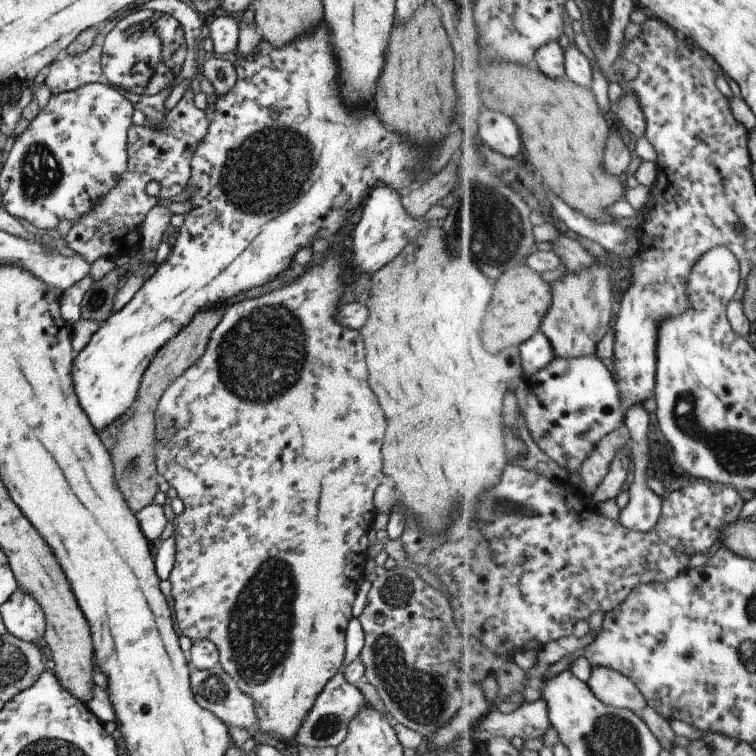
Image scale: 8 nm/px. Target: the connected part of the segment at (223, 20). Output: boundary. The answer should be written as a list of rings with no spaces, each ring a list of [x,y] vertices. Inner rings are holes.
[[[219,16],[207,21],[204,36],[211,40],[215,54],[225,54],[235,50],[239,36],[238,28],[239,25],[233,17]]]

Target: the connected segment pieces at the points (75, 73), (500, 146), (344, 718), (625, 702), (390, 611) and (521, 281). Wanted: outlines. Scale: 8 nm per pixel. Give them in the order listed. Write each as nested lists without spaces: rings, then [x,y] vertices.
[[[120,15],[118,18],[113,20],[105,20],[103,22],[103,27],[99,32],[95,35],[93,39],[93,44],[85,51],[83,54],[79,54],[79,56],[63,56],[61,60],[55,59],[51,66],[47,68],[47,75],[45,76],[43,83],[47,88],[49,88],[50,94],[61,94],[61,92],[67,92],[69,90],[73,90],[83,86],[84,84],[89,83],[101,83],[109,85],[109,81],[105,76],[103,76],[102,70],[100,69],[100,54],[101,54],[101,45],[105,35],[118,21],[121,19]]]
[[[484,108],[478,122],[480,141],[508,157],[524,156],[524,141],[517,123],[502,112]]]
[[[342,668],[337,671],[335,676],[332,676],[321,689],[321,692],[317,695],[311,710],[309,710],[309,716],[301,722],[299,730],[295,732],[295,746],[309,747],[333,747],[339,746],[343,742],[345,732],[347,732],[347,726],[349,726],[349,720],[355,718],[355,714],[367,706],[367,702],[363,700],[363,695],[358,688],[354,685],[345,682],[341,678]]]
[[[592,667],[588,684],[597,698],[600,698],[605,704],[617,708],[629,708],[640,716],[647,708],[648,702],[643,693],[630,678],[615,668]]]
[[[402,564],[377,573],[370,583],[371,589],[358,616],[363,632],[359,658],[365,668],[365,678],[375,688],[393,721],[429,738],[457,712],[448,707],[447,694],[441,696],[445,692],[441,684],[445,676],[441,672],[445,670],[437,668],[437,656],[425,652],[441,650],[443,628],[445,624],[453,624],[449,600]]]
[[[526,264],[506,270],[497,282],[492,302],[488,307],[493,310],[489,310],[489,316],[485,316],[485,320],[489,320],[489,330],[485,332],[485,346],[489,346],[489,350],[497,354],[505,348],[505,344],[507,348],[511,348],[527,342],[539,330],[545,314],[551,309],[552,302],[552,283],[545,282],[539,272],[535,272]]]

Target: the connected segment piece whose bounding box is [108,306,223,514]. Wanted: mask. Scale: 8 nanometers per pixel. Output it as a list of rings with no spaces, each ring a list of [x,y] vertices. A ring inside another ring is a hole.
[[[223,306],[207,308],[197,312],[191,322],[181,328],[175,338],[165,342],[153,360],[149,361],[143,376],[141,377],[139,388],[135,400],[133,400],[133,414],[124,423],[115,424],[115,446],[109,448],[109,458],[113,466],[113,482],[117,490],[121,492],[127,508],[131,514],[139,512],[148,504],[153,502],[153,495],[158,491],[157,485],[160,476],[156,471],[156,457],[154,452],[154,431],[157,427],[157,417],[155,416],[156,406],[161,395],[167,390],[170,382],[177,380],[181,374],[189,368],[203,354],[210,334],[217,326],[221,318]]]

